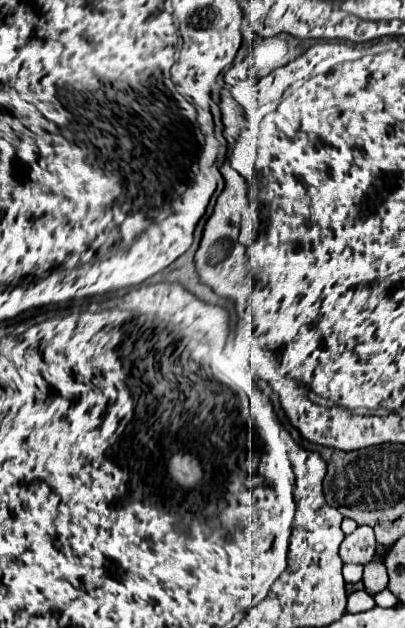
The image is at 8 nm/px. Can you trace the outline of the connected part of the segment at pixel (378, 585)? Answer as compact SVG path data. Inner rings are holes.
M372 560L364 566L362 581L366 582L366 592L372 597L387 588L388 574L385 566L378 560Z

